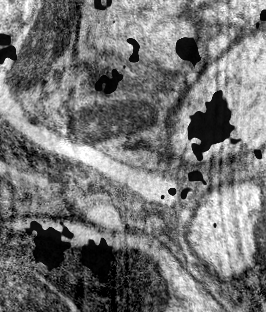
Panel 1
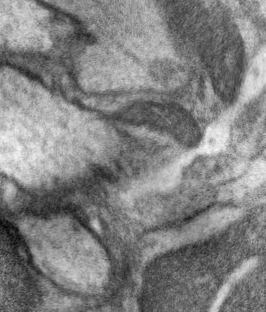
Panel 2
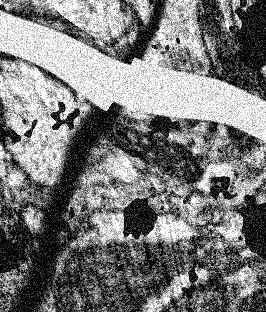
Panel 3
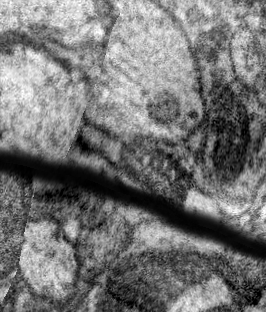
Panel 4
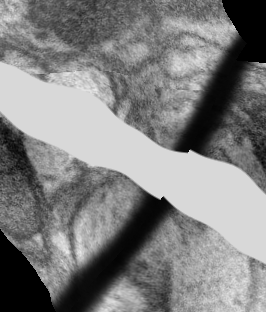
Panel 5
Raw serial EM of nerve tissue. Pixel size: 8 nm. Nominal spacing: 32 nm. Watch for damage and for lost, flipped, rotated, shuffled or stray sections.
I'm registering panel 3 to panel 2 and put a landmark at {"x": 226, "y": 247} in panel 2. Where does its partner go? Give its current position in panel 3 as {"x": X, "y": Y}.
{"x": 178, "y": 253}

